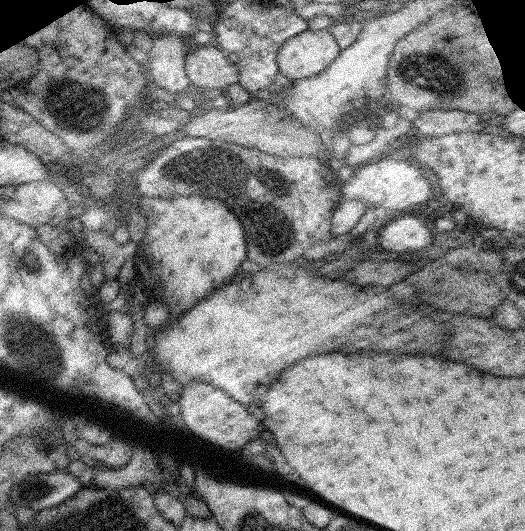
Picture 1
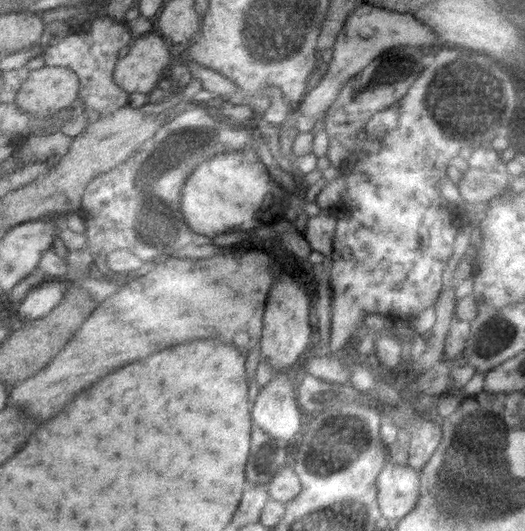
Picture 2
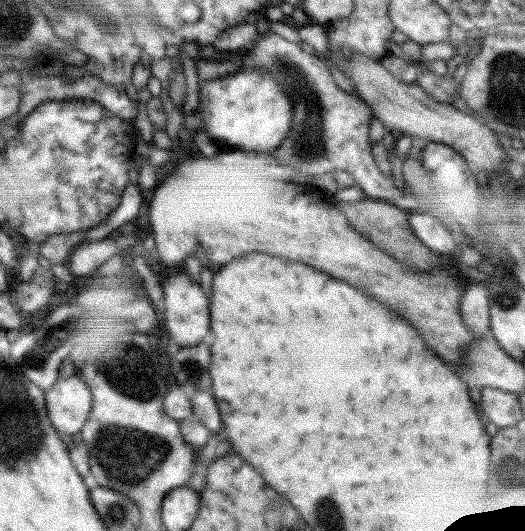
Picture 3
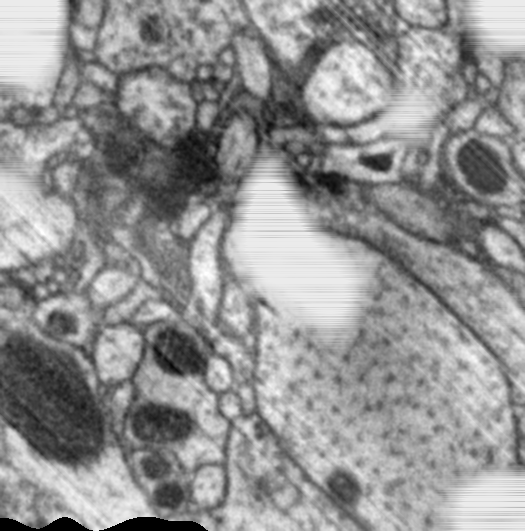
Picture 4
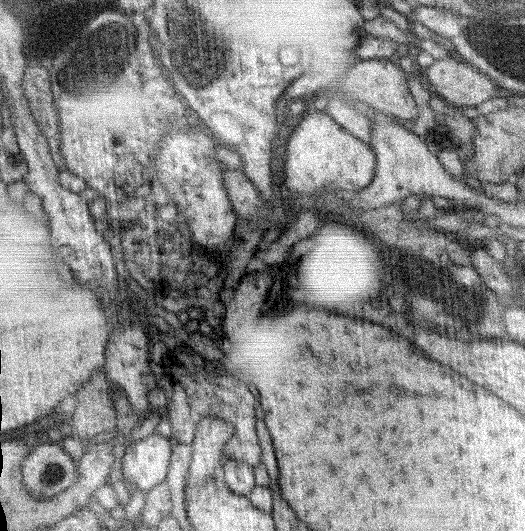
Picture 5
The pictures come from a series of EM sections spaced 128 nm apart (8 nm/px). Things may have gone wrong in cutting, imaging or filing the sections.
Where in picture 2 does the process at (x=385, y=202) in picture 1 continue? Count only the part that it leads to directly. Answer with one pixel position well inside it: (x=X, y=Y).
(x=17, y=254)

